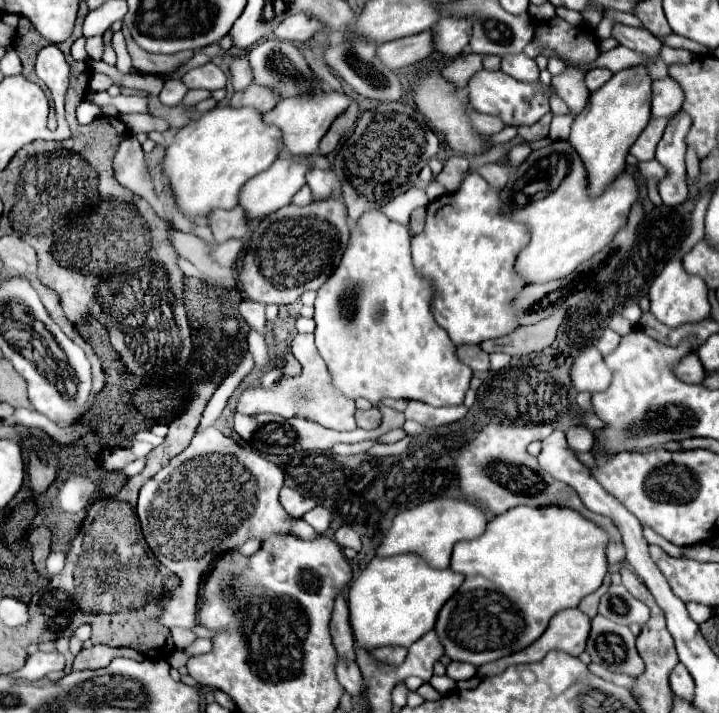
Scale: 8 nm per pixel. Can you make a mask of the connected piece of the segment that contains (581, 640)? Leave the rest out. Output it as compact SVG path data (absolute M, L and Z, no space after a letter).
M579 608L561 610L559 616L555 616L549 622L547 632L533 642L529 648L515 652L513 656L505 656L497 662L489 662L479 668L479 676L497 676L507 666L513 664L527 664L527 662L539 662L547 652L561 650L573 656L579 656L585 650L585 642L591 632L591 618L583 614Z

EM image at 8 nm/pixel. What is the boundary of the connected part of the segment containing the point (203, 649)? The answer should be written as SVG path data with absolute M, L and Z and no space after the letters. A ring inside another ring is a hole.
M199 638L199 640L193 642L189 648L185 648L185 652L197 656L197 654L207 654L211 648L213 648L213 642L211 642L211 640L203 640L203 638Z

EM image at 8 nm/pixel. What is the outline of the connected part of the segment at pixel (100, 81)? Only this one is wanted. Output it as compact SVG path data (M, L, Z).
M93 74L93 76L91 76L91 84L89 84L89 86L91 86L93 90L101 92L101 90L107 90L111 84L113 84L113 80L111 80L109 76L103 76L103 74Z

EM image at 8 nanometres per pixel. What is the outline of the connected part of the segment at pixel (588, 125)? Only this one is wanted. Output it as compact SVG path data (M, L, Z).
M645 66L615 72L609 82L591 92L585 110L575 116L569 142L585 160L589 172L589 194L601 194L625 170L625 158L637 136L651 118L651 76Z

